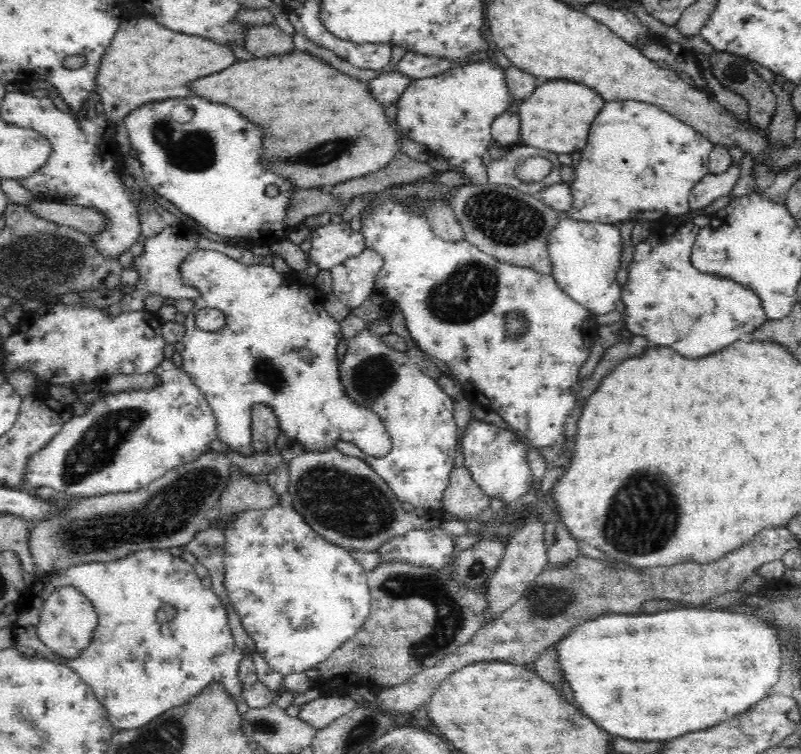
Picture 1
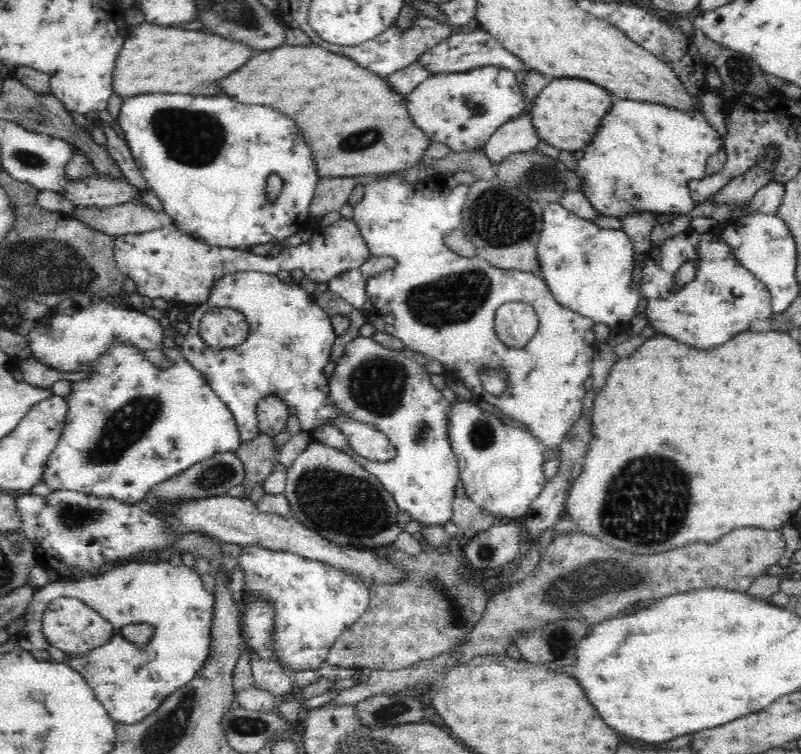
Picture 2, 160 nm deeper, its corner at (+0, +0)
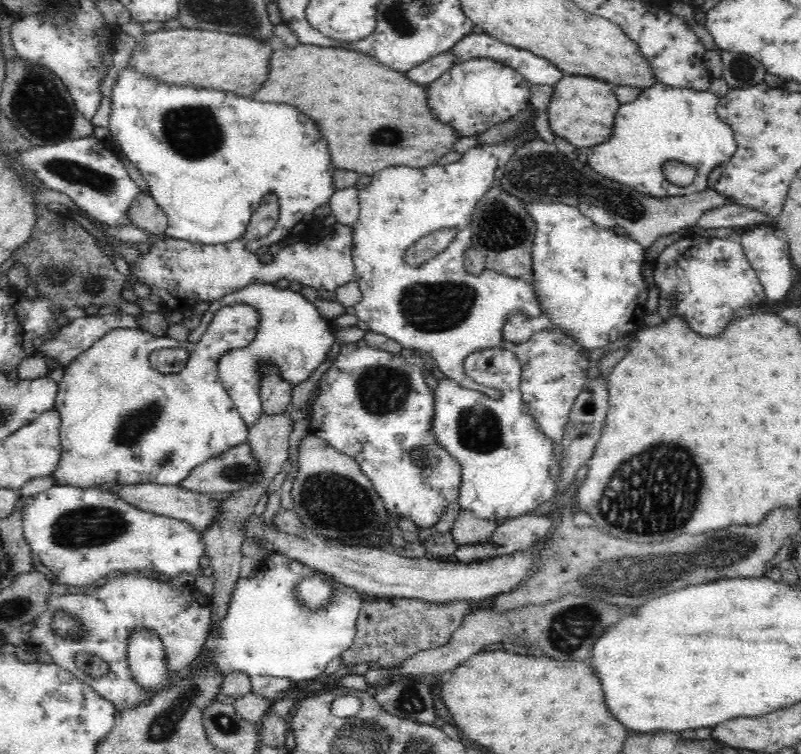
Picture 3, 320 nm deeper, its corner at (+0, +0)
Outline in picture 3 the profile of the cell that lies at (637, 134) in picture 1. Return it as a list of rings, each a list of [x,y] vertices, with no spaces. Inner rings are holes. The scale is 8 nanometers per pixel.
[[[654,83],[645,88],[640,96],[628,104],[620,104],[620,112],[614,116],[612,136],[603,144],[582,148],[587,156],[587,163],[594,171],[616,182],[634,187],[636,190],[652,197],[684,196],[707,189],[708,176],[714,168],[724,166],[737,151],[734,131],[720,119],[717,113],[719,98],[710,91],[692,88],[669,87],[666,84]],[[668,160],[679,160],[696,168],[693,183],[681,187],[670,183],[662,173],[662,165]]]

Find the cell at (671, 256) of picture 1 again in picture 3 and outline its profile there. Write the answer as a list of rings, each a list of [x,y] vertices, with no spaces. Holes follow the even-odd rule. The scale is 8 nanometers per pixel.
[[[685,235],[666,247],[653,268],[654,283],[659,288],[658,312],[664,320],[673,316],[686,318],[692,330],[702,336],[714,336],[736,317],[734,310],[744,306],[764,306],[767,298],[757,272],[746,258],[740,240]],[[675,294],[675,303],[670,296]],[[728,314],[728,316],[726,316]]]

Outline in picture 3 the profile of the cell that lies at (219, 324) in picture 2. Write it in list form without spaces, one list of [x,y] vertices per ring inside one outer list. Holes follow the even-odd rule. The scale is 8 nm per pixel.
[[[235,304],[220,307],[220,310],[214,314],[212,322],[208,324],[206,332],[202,334],[198,344],[191,343],[188,339],[176,340],[168,336],[152,338],[152,333],[134,328],[113,328],[104,336],[97,340],[92,348],[88,348],[86,352],[82,352],[76,356],[76,360],[72,360],[72,364],[68,364],[64,369],[64,377],[59,383],[59,390],[55,400],[55,408],[61,417],[60,426],[60,444],[62,445],[62,458],[58,464],[56,472],[52,474],[58,486],[76,486],[77,488],[114,488],[114,486],[128,486],[128,484],[166,484],[180,485],[188,474],[204,461],[210,460],[212,457],[226,452],[229,448],[235,447],[237,444],[246,442],[249,436],[249,428],[244,423],[240,412],[237,410],[234,401],[228,395],[227,389],[224,388],[219,380],[219,372],[217,370],[220,356],[234,349],[246,348],[256,336],[260,326],[260,313],[256,307],[247,304]],[[168,348],[182,348],[189,353],[189,360],[184,370],[177,374],[163,374],[156,371],[149,362],[149,357],[153,351]]]

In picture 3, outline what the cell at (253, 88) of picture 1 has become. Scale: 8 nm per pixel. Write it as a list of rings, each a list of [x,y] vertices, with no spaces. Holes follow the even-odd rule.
[[[300,43],[296,48],[274,50],[270,64],[270,74],[258,92],[254,92],[254,100],[286,102],[308,114],[326,136],[330,146],[330,161],[336,169],[364,172],[372,176],[375,172],[396,165],[426,168],[436,165],[437,160],[452,152],[460,138],[452,125],[436,120],[434,111],[428,106],[428,95],[422,84],[408,80],[398,70],[386,68],[372,56],[348,48],[320,48],[318,45]]]

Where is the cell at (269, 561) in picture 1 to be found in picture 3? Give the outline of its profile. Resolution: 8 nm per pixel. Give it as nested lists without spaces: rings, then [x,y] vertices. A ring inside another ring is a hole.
[[[318,571],[310,578],[302,578],[296,584],[296,597],[310,609],[325,607],[335,595],[334,579]]]

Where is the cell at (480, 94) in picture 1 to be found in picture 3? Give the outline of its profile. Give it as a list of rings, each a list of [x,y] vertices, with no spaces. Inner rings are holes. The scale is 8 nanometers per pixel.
[[[488,58],[455,63],[428,86],[428,104],[438,120],[454,127],[460,137],[480,135],[495,124],[511,119],[529,106],[531,84],[514,69]]]

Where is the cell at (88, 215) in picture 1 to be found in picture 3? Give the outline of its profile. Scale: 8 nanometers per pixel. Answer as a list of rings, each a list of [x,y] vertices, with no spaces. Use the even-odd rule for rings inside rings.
[[[140,191],[126,215],[132,224],[153,235],[164,233],[168,226],[166,213],[162,211],[150,192]]]

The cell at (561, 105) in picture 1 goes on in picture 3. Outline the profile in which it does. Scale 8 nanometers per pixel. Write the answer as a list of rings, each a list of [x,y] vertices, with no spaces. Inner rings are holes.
[[[567,75],[554,85],[547,114],[552,132],[570,142],[577,149],[603,144],[612,136],[614,116],[620,101],[612,84],[584,75]]]

